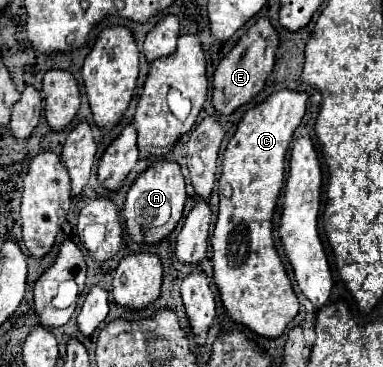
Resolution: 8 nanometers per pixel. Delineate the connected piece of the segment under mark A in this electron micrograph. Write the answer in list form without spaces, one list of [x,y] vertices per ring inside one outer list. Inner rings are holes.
[[[159,160],[151,164],[145,172],[139,174],[139,178],[127,190],[127,200],[123,206],[127,232],[133,236],[135,242],[141,242],[141,236],[145,236],[145,242],[149,244],[161,242],[167,234],[171,234],[171,230],[179,222],[185,200],[187,194],[185,194],[185,178],[181,174],[181,166],[171,160]]]

